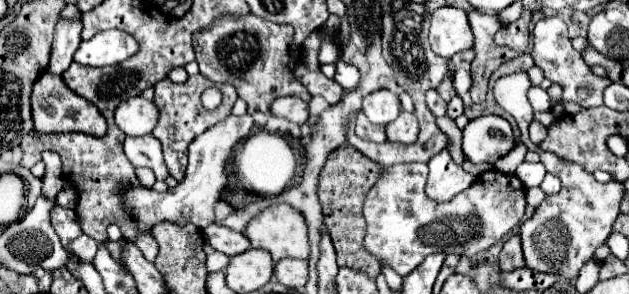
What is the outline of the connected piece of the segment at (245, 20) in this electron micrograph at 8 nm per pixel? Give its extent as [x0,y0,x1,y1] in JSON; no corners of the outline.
[193,16,311,112]

